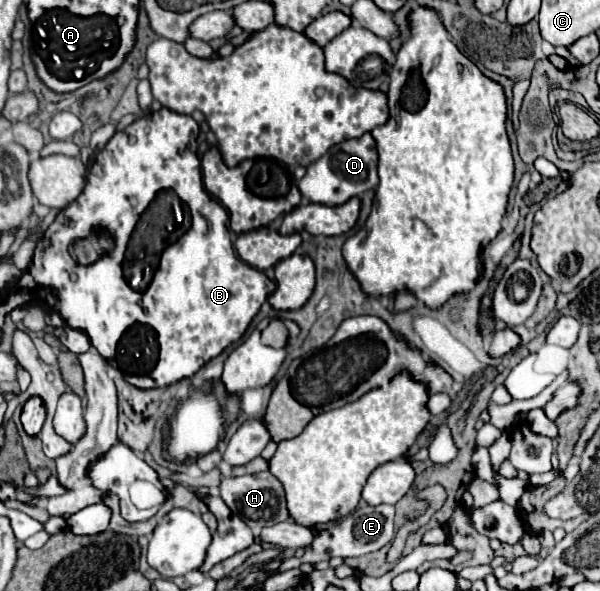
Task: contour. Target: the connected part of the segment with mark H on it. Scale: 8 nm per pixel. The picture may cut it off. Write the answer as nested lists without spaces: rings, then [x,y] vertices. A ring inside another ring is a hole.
[[[259,472],[251,476],[239,478],[223,478],[221,480],[221,498],[253,532],[259,532],[265,526],[273,526],[277,522],[289,522],[289,510],[285,504],[283,484],[271,472]]]

